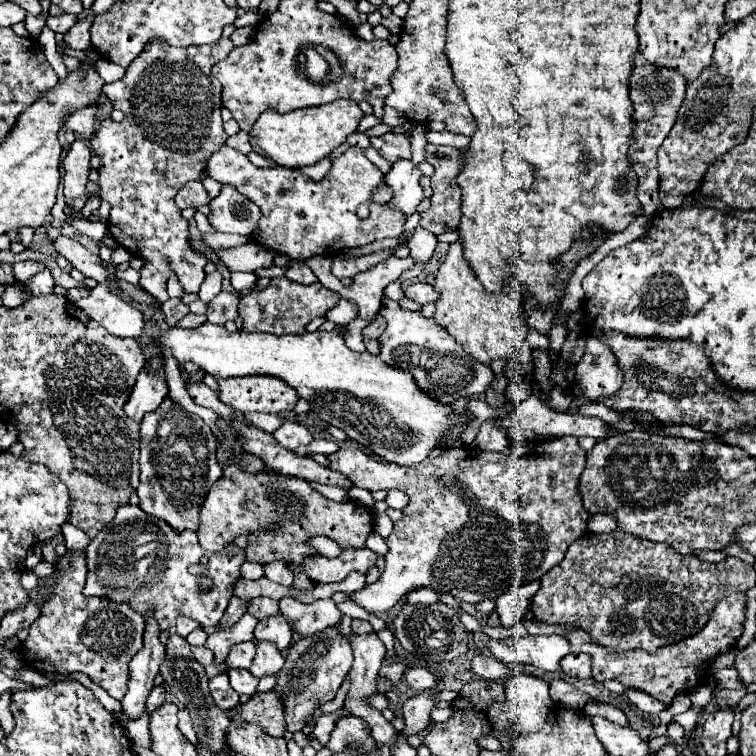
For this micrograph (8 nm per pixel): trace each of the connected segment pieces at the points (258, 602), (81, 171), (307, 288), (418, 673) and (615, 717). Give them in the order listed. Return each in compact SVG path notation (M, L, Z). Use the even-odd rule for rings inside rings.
M270 597L252 599L252 601L248 601L248 613L254 615L254 617L274 617L274 615L280 615L278 601L270 599Z
M76 139L70 149L68 155L64 159L64 197L66 201L74 207L74 209L82 209L88 195L86 195L86 181L88 181L88 173L90 173L90 157L92 157L92 149L88 147L86 141Z
M278 277L278 279L272 279L266 289L240 297L238 313L244 321L244 327L242 327L244 331L266 331L276 335L304 333L304 325L316 317L322 317L330 307L338 303L338 299L340 299L338 293L322 287L320 283L300 285L286 277Z
M422 667L406 669L404 677L412 689L420 689L420 691L428 691L436 685L436 677L432 677L432 673L428 669L422 669Z
M588 703L588 705L584 707L584 713L590 715L590 717L594 717L594 715L606 717L606 719L610 719L610 721L616 723L616 725L628 725L628 719L626 719L626 715L622 713L622 709L610 705L610 703Z

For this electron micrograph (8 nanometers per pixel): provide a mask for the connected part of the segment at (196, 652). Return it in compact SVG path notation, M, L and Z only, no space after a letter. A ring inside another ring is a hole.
M190 647L190 649L192 649L192 655L196 657L196 661L198 661L202 667L206 667L206 665L212 663L214 655L212 655L210 649L206 649L206 647Z

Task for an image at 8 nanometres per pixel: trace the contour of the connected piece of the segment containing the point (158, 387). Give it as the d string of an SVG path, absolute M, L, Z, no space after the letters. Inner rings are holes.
M144 367L124 405L124 413L128 419L140 423L142 415L158 409L166 395L168 395L168 383L166 383L164 373L158 371L156 375L150 375L146 373L146 367Z

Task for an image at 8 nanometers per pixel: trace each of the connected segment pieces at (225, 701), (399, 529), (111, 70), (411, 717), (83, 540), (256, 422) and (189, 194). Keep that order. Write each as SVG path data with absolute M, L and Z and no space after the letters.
M218 673L216 677L212 677L210 683L208 683L208 687L210 687L212 699L216 701L216 705L218 705L220 709L230 709L230 707L234 707L234 705L240 703L240 701L238 701L240 695L230 687L226 673Z
M576 437L508 445L498 453L480 451L472 445L436 447L424 461L420 461L420 465L410 467L374 461L358 449L340 449L328 455L328 461L328 467L348 477L354 486L370 492L399 489L410 497L410 503L402 509L404 517L394 523L394 531L386 539L386 567L380 573L380 579L350 593L350 601L374 615L384 615L404 595L422 587L452 593L458 601L472 605L484 599L494 601L512 589L512 581L516 581L516 587L538 581L548 569L564 559L568 545L588 531L590 515L584 509L578 491L586 451L580 449Z
M96 59L94 61L94 69L98 71L98 75L106 81L106 83L112 83L112 81L118 81L124 77L124 67L116 65L116 63L110 63L106 59Z
M434 691L416 695L410 699L410 703L404 703L404 729L398 731L400 737L408 739L410 735L418 735L420 731L426 729L428 721L430 721L430 711L434 707L434 699L432 699Z
M70 521L62 525L62 535L66 539L66 549L74 549L74 551L80 549L82 551L90 543L90 539L82 531L78 531L76 527L72 527Z
M244 413L244 421L252 423L254 427L266 431L266 433L272 433L276 427L280 427L284 423L282 417L276 417L276 415L268 415L268 413Z
M190 181L186 183L178 195L176 195L176 205L180 209L188 209L188 207L200 207L200 205L208 205L212 199L208 195L208 191L204 189L204 185L200 181Z

